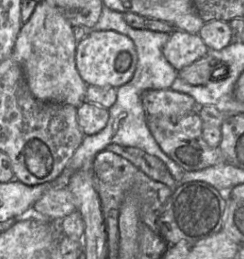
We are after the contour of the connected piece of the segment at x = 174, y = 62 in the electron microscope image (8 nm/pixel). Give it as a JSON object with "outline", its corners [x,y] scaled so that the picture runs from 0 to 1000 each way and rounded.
{"outline":[[[713,116],[697,127],[664,201],[680,232],[730,278],[848,212],[857,189],[811,131]]]}

